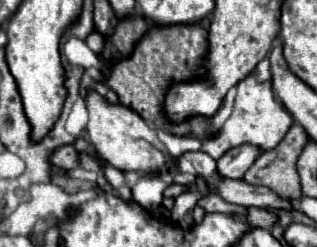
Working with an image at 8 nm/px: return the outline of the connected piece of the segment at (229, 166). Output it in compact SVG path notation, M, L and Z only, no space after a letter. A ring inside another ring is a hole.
M239 146L235 150L229 150L217 160L217 174L221 178L243 178L257 156L259 150L251 150L251 146Z

